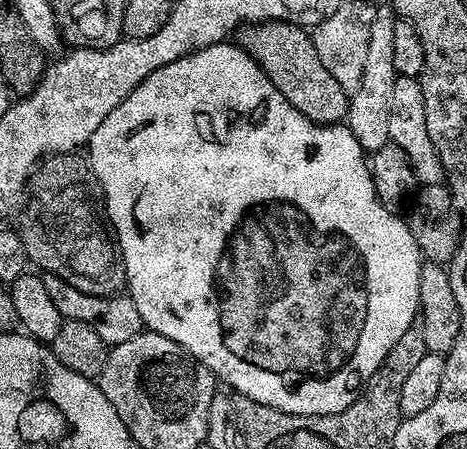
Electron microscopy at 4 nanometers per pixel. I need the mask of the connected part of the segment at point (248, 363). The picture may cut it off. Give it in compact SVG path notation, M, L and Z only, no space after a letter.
M223 42L198 48L168 66L160 66L92 134L88 159L102 188L108 223L116 237L126 267L126 288L140 310L143 325L164 338L172 338L209 372L213 372L240 396L272 406L293 416L327 416L343 412L360 389L376 374L388 350L400 342L404 330L415 327L419 315L420 270L422 251L412 238L412 230L391 209L378 201L376 186L370 176L367 153L356 142L345 123L314 124L296 106L292 106L272 86L268 74L237 43Z

